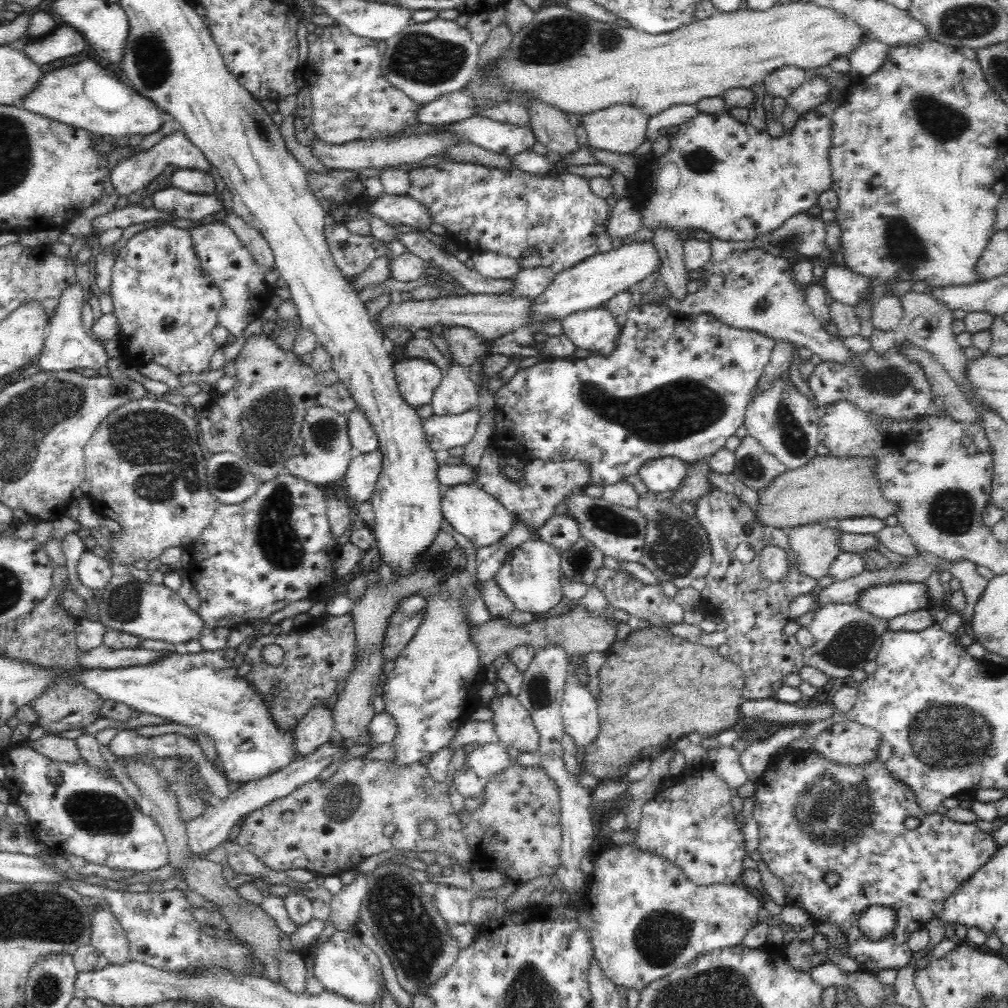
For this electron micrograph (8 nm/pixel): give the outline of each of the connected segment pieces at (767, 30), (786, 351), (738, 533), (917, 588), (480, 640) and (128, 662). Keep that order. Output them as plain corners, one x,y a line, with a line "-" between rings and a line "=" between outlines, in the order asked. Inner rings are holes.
792,1
785,5
778,4
765,11
738,9
736,12
731,13
715,12
710,18
696,20
692,24
687,24
685,27
656,36
646,34
632,27
624,28
607,22
598,22
584,15
578,15
576,12
571,11
563,2
549,7
542,7
539,11
535,11
532,22
526,24
526,26
522,26
516,34
513,34
512,40
508,44
508,48
506,48
506,52
500,54
498,58
490,60
490,66
486,66
484,72
476,71
472,78
464,84
462,91
468,91
468,95
474,100
475,116
480,116
484,110
496,108
496,105
500,104
522,105
523,108
528,110
530,105
540,102
541,104
558,108
565,115
580,115
582,117
618,104
632,105
633,108
636,106
640,110
644,108
646,115
652,118
652,116
656,116
660,112
665,112
674,105
696,105
700,100
704,100
704,98
720,97
730,89
750,89
755,84
762,84
767,74
783,66
792,65
804,70
826,66
832,58
842,56
842,54
848,55
858,44
864,44
865,41
869,41
870,39
870,33
868,31
864,32
864,29
860,25
856,25
854,21
844,20
842,15
834,11
834,9
820,7
810,1
808,3
=
787,340
779,341
776,346
772,349
769,364
764,367
762,376
759,378
759,382
751,396
757,396
760,392
770,389
772,380
778,378
788,371
792,360
797,357
796,344
788,342
=
714,487
710,488
710,492
702,494
698,500
693,502
695,508
695,516
700,524
707,530
712,547
712,556
714,557
713,565
710,567
708,574
705,576
706,587
701,592
701,600
704,604
717,608
720,613
720,619
726,621
728,628
724,632
712,632
705,634
698,625
691,625
682,622
678,625
669,627
668,630
673,634
690,640
701,646
717,649
722,644
730,647
727,659
736,664
744,673
744,686
742,692
742,700
764,700
775,699
777,692
783,684
786,676
798,675
800,669
805,665
803,662
803,647
795,638
788,638
782,633
782,629
790,621
789,604
798,596
809,594
817,590
817,580
803,575
792,564
794,555
789,545
789,536
784,529
776,529
760,525
756,521
756,517
752,515
752,509
740,501
738,497
725,493
-
776,546
784,549
786,559
788,559
788,574
778,583
770,582
764,579
764,575
760,570
760,561
764,548
=
901,581
869,586
858,596
857,606
867,614
889,622
894,618
918,610
929,609
931,604
923,583
=
581,605
570,607
570,611
559,616
533,620
529,624
514,626
508,619
490,619
485,624
472,627
471,641
480,652
480,663
487,667
497,658
509,654
518,646
532,646
535,650
558,646
568,656
584,656
591,652
607,653
615,643
616,629
602,617
594,617
=
102,644
90,651
81,651
77,646
77,662
84,669
127,668
137,665
152,664
166,655
166,652
152,652
152,650
112,649

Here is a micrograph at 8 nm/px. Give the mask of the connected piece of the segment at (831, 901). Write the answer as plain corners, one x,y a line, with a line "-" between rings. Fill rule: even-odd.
788,747
786,752
774,755
768,762
766,772
756,778
755,793
754,793
754,808
752,818
758,823
759,826
759,847
758,852
764,864
770,869
775,877
782,880
785,890
785,905
802,908
820,922
828,921
837,924
840,930
847,936
847,955
858,964
859,969
872,971
877,974
886,968
895,968
900,970
904,968
910,958
912,958
912,951
908,947
910,935
917,930
924,929
933,918
939,918
944,908
944,902
953,892
969,878
972,878
982,866
986,866
988,861
997,853
1001,847
996,843
996,839
992,832
984,832
980,830
976,823
960,824
959,822
951,821
947,815
941,815
936,811
934,813
926,814
917,801
916,793
905,784
902,784
897,778
894,778
890,771
887,769
886,763
878,760
872,762
864,762
864,764
834,764
828,760
823,754
817,754
810,750
793,749
-
908,816
914,816
920,820
920,826
913,830
904,829
904,819
-
834,871
840,874
840,883
836,887
828,887
824,882
826,872
-
874,905
892,908
896,913
896,924
892,930
890,937
884,937
880,940
870,940
862,934
859,929
858,919
860,915
869,907

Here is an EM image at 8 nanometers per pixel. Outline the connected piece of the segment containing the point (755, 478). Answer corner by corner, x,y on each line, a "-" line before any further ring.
746,435
741,438
740,444
733,452
735,466
731,473
752,490
762,490
772,478
786,470
753,436

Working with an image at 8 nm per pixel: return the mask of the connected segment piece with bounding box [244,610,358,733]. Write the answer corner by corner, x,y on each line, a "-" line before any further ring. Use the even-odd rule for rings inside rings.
352,610
343,616
325,614
295,627
289,633
257,636
244,655
244,663
250,665
244,679
262,695
268,705
268,713
279,732
291,732
302,722
311,708
326,705
338,684
344,684
356,666
356,630
-
266,644
278,644
286,652
286,662
278,667
262,662
262,648

